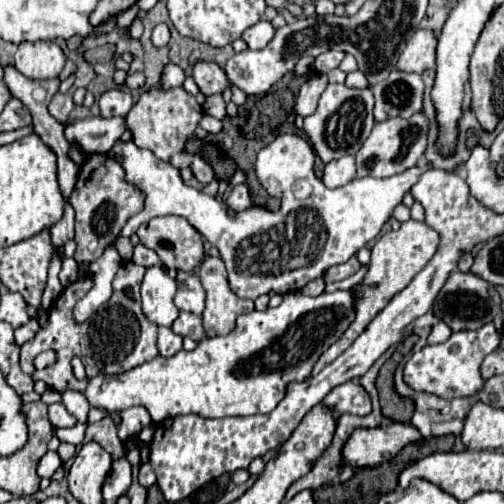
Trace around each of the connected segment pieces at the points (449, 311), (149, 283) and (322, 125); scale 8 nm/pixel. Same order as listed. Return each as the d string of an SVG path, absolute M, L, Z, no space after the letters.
M457 269L449 275L447 283L443 285L441 293L437 295L437 299L433 303L433 313L441 321L445 321L453 331L479 329L481 325L495 319L495 315L501 311L499 305L501 305L501 299L497 295L495 287L491 287L487 281L483 281L481 277L477 277L473 273L461 273Z
M149 267L141 283L143 313L155 325L169 327L177 319L177 307L173 297L177 293L177 281L171 279L165 267Z
M327 85L323 91L317 111L309 117L305 117L305 133L317 151L317 155L323 159L323 163L341 159L343 155L357 155L357 151L363 147L365 139L371 135L373 129L373 93L369 87L365 89L349 89L345 85Z

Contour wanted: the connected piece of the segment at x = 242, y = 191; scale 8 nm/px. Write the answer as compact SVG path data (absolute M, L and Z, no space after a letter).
M245 183L241 185L235 185L231 189L231 195L227 197L227 205L233 209L233 211L243 211L247 207L251 207L251 197L249 197L249 187Z

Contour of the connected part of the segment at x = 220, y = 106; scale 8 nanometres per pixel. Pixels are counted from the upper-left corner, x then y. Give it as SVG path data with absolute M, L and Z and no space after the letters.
M209 95L203 103L203 111L217 117L217 119L223 119L225 117L225 101L221 95Z

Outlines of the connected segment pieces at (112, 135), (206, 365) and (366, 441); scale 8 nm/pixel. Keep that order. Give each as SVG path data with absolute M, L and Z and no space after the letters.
M91 117L75 121L73 125L65 127L65 137L69 141L77 141L87 153L109 153L113 149L113 143L121 139L123 135L123 123L125 117Z
M299 291L285 293L283 303L275 309L251 311L243 313L237 319L237 327L223 335L199 341L193 351L179 351L173 357L155 357L123 375L97 375L89 381L85 389L85 397L91 407L99 407L105 411L123 411L133 405L141 405L149 411L155 423L161 423L169 417L177 417L181 413L197 413L201 417L233 417L233 415L255 415L255 413L271 413L275 405L285 397L285 387L293 381L305 381L311 375L315 361L325 353L341 335L345 327L353 323L353 291L333 291L321 293L317 297L307 297Z
M387 421L375 429L357 429L343 447L343 457L351 465L379 467L393 459L405 445L421 441L423 435L411 423Z

